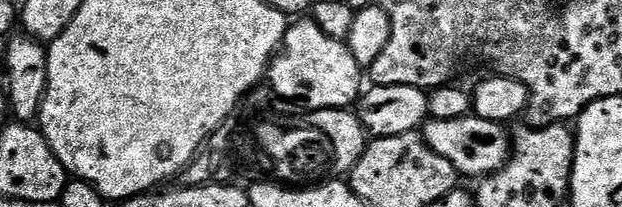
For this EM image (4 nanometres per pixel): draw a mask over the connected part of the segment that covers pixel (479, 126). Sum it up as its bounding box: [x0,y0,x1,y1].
[420,114,512,178]

